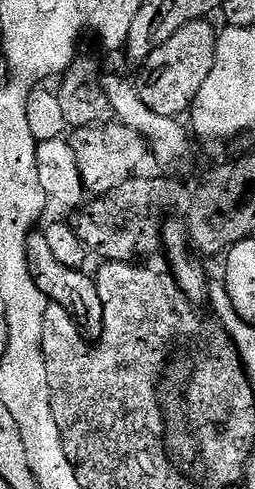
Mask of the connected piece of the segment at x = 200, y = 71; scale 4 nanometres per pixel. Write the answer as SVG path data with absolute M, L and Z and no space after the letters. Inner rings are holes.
M209 19L188 22L164 46L152 50L150 57L140 65L142 72L136 79L136 87L144 106L156 110L156 114L173 116L175 118L189 113L194 105L198 88L204 86L204 81L211 73L216 62L215 46L218 44L218 30L213 27Z

